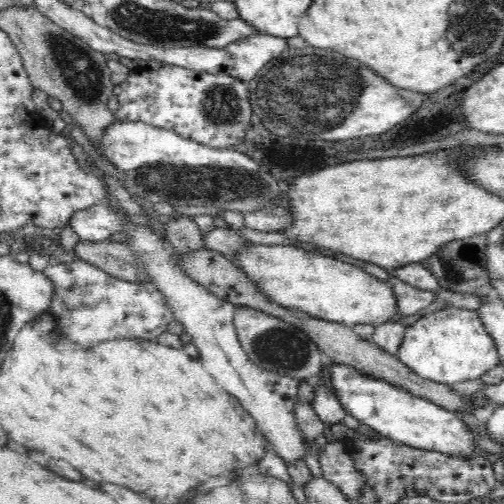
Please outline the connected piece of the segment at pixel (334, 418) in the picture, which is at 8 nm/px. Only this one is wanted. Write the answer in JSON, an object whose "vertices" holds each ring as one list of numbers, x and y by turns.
{"vertices":[[325,358,320,375,313,380,315,397,312,403,315,412,323,422,329,422,332,425,342,422,347,413,334,386,336,365,338,365,336,362]]}

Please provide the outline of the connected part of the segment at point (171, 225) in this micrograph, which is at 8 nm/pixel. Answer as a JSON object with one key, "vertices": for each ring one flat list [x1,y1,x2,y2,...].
{"vertices":[[178,215,177,218,166,219,168,241,172,243,172,247,180,250,180,253,187,249,200,249,204,246,204,235,194,222,194,217]]}

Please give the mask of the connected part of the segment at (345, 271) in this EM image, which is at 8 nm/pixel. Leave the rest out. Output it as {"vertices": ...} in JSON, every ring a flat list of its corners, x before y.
{"vertices":[[261,246,235,258,256,284,280,304,294,306,310,315,354,327,356,324,374,326,389,322,398,314,398,295,392,284,366,272,364,268,308,252,294,246]]}

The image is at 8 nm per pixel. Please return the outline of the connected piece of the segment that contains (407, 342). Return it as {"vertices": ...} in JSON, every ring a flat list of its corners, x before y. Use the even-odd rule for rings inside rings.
{"vertices":[[452,304,408,327,397,357,418,376,443,385,481,379,502,362,497,342,486,330,479,312]]}

